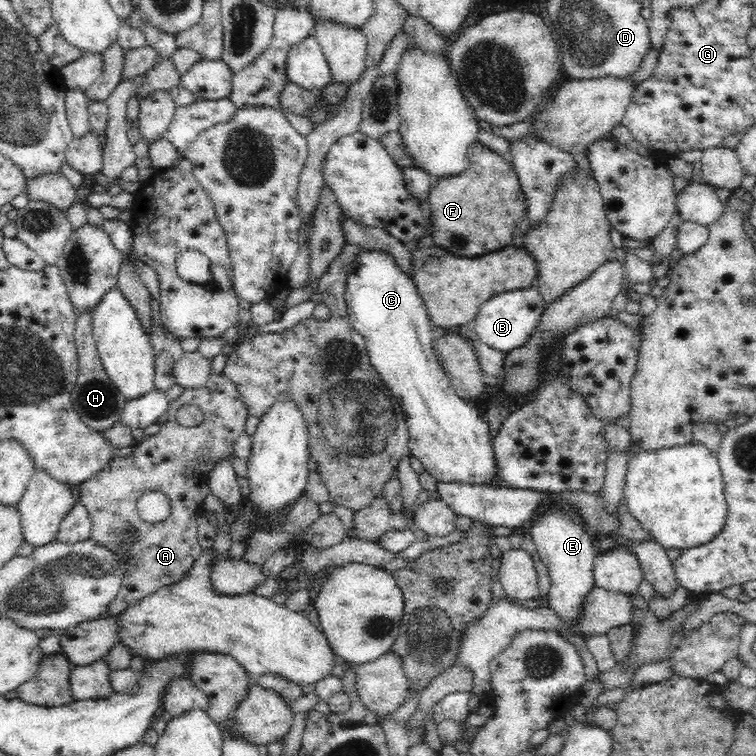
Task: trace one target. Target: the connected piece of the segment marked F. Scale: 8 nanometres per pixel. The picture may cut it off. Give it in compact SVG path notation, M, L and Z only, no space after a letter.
M480 141L470 146L470 163L462 174L434 179L425 205L432 214L432 237L435 244L460 256L476 257L512 244L518 224L525 218L526 195L507 156L486 147Z

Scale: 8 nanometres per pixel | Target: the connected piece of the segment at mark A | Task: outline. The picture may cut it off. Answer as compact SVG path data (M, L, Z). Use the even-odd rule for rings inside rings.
M224 372L212 374L206 386L198 388L183 388L182 393L170 402L168 408L168 423L161 426L160 432L154 436L145 436L133 447L133 453L126 457L116 457L100 474L82 482L76 487L78 500L90 511L92 528L90 537L96 541L122 553L122 557L130 557L135 568L129 576L122 580L122 586L114 602L108 606L108 612L101 616L120 615L128 610L132 604L140 602L142 598L158 592L164 586L175 584L181 575L194 568L195 560L202 552L198 540L198 520L202 501L210 492L209 474L213 464L220 455L233 454L234 444L238 436L245 434L246 418L249 410L242 400L242 395L236 383L230 380ZM186 404L194 404L202 412L202 422L196 426L186 427L178 422L176 412ZM150 491L162 491L169 498L171 511L162 522L144 522L137 513L136 501L141 494Z

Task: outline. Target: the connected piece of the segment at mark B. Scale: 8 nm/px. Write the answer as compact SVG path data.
M536 283L522 287L520 290L510 290L491 297L477 313L472 330L476 339L491 348L501 350L508 354L510 350L523 346L537 330L541 317L546 312L544 300Z

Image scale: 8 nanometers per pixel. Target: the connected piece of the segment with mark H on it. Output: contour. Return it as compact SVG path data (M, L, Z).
M88 308L82 310L75 322L75 345L79 357L79 376L71 394L72 406L78 411L85 424L88 424L88 426L99 432L104 432L108 428L112 428L117 421L120 421L128 398L116 387L116 383L112 382L103 366L101 357L99 356L98 345L93 336L92 324L91 310Z

